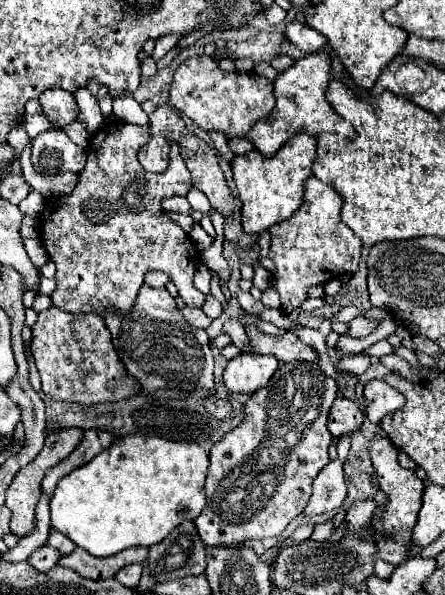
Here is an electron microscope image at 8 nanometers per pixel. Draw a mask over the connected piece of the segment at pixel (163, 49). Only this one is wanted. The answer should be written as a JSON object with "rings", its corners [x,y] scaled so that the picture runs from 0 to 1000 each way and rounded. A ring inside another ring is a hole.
{"rings":[[[375,59],[375,62],[362,62],[362,69],[353,69],[353,76],[348,76],[348,86],[339,89],[339,96],[348,99],[348,103],[357,103],[362,96],[371,96],[393,76],[398,76],[398,69],[402,69],[402,62],[398,59]]]}

